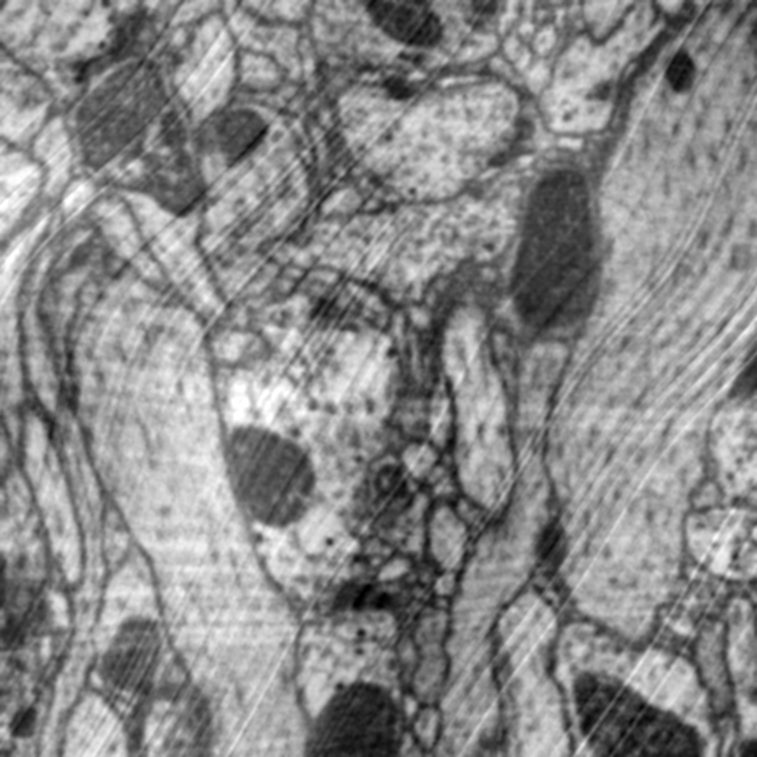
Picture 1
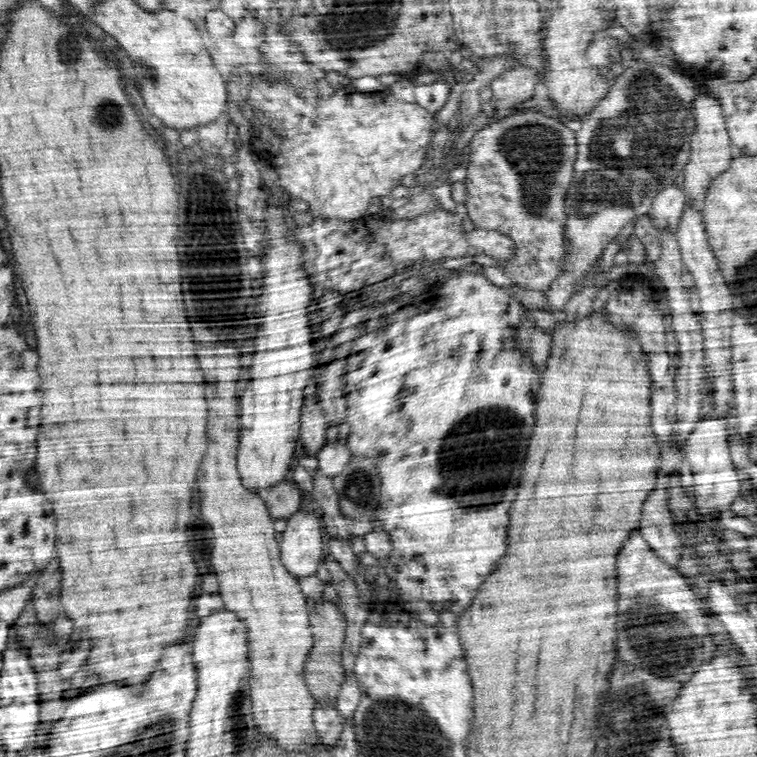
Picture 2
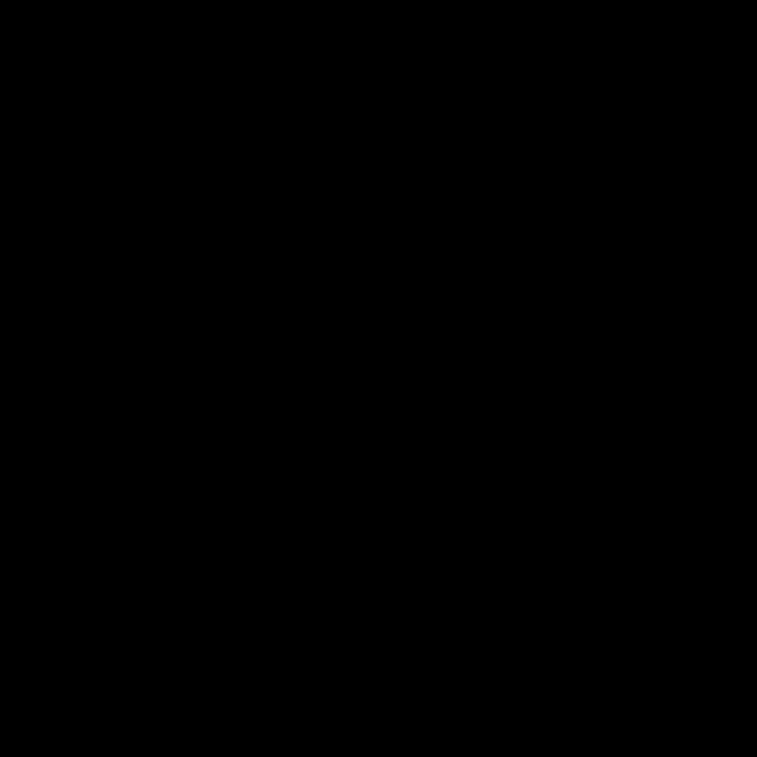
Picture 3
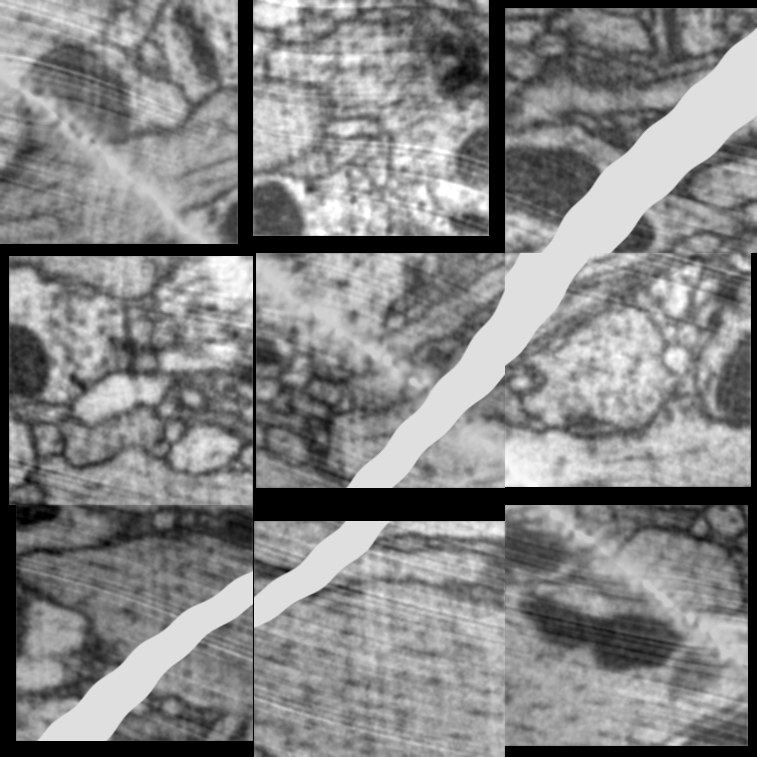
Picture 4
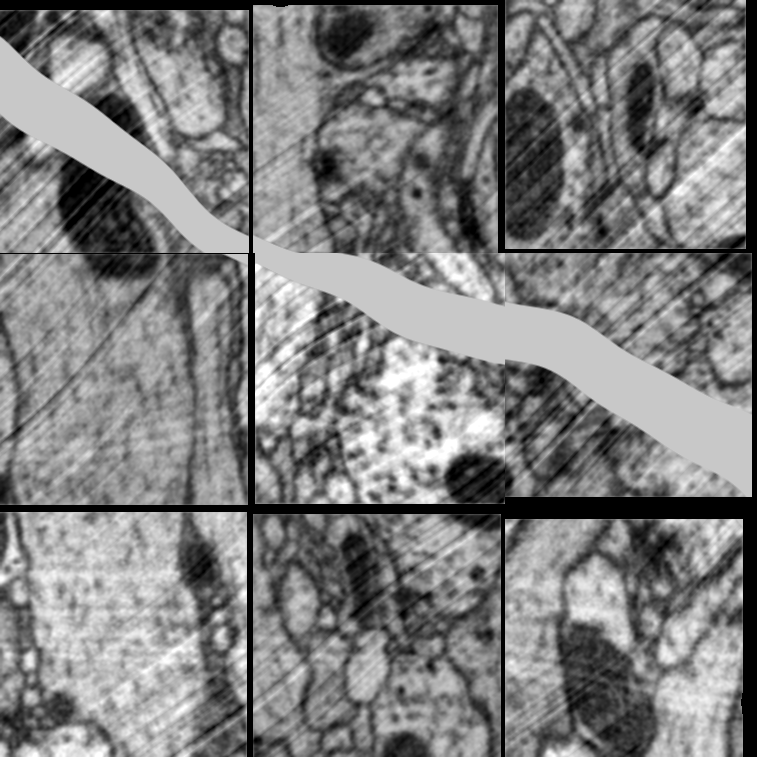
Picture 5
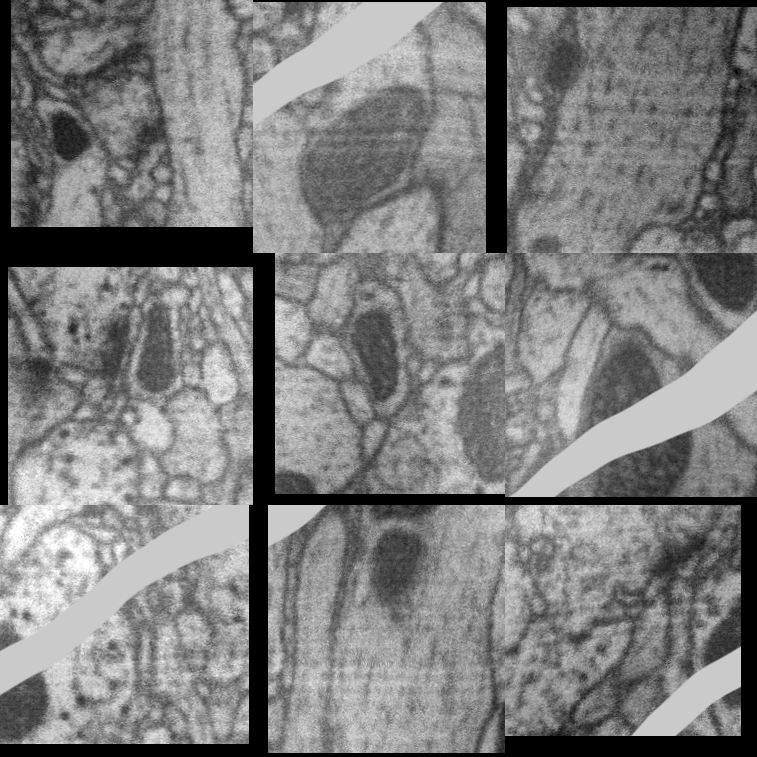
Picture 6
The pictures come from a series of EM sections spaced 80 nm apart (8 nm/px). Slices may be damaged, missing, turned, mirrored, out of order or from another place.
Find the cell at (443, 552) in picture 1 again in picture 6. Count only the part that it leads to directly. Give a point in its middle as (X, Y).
(220, 381)

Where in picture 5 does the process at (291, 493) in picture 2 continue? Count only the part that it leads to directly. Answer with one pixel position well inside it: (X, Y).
(263, 480)

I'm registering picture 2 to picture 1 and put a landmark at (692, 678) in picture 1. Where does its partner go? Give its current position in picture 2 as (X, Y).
(75, 716)

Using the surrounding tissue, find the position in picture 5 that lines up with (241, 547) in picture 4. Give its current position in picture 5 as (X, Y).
(177, 565)

